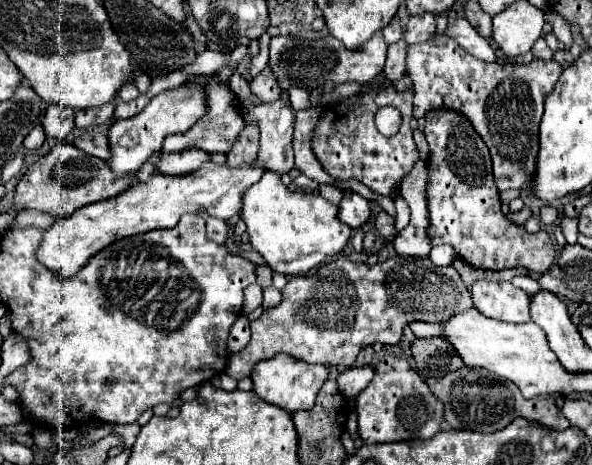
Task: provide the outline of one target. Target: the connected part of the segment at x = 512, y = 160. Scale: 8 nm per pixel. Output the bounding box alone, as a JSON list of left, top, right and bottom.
[407,35,563,191]

